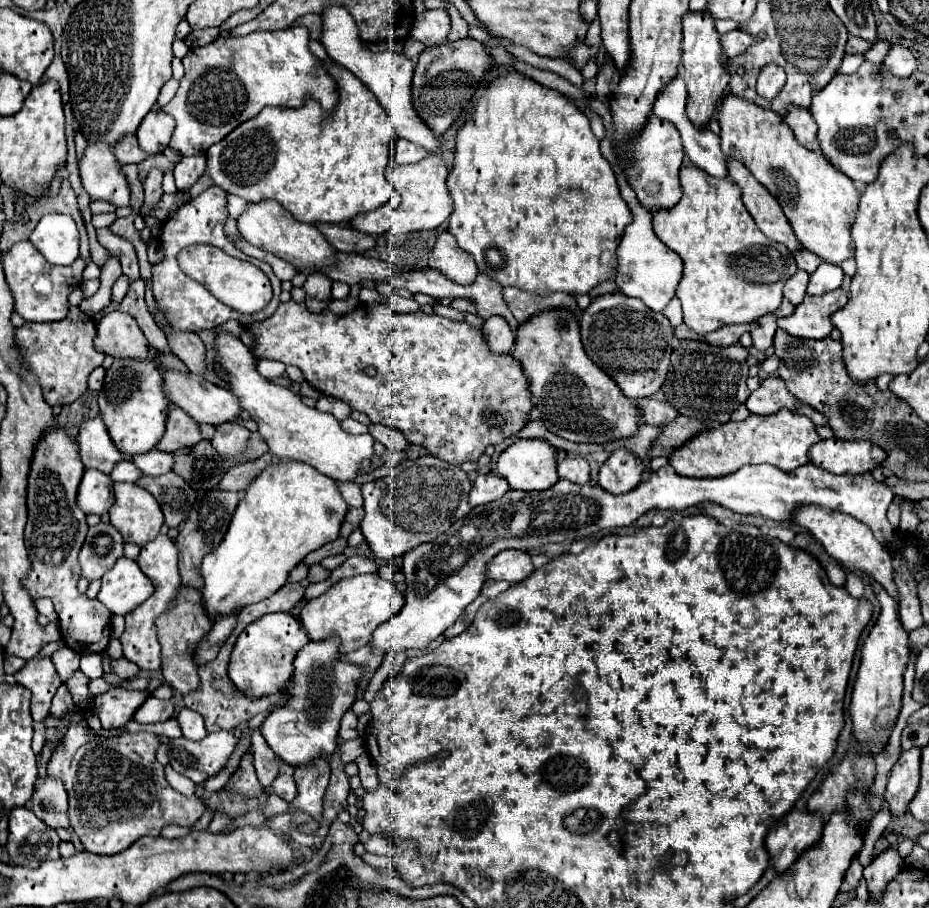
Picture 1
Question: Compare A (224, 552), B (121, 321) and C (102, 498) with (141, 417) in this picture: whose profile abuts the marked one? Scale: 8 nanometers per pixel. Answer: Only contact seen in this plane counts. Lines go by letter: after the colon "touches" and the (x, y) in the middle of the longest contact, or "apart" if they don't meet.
A: apart
B: touches (133, 357)
C: apart

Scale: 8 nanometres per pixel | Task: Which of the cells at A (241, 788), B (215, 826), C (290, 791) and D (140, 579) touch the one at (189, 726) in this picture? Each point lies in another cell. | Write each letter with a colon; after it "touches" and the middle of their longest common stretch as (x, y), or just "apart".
A: apart
B: apart
C: apart
D: apart

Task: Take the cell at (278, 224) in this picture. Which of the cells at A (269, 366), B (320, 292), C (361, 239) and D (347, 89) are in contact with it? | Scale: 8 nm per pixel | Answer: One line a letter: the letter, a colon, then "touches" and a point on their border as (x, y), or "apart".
A: apart
B: touches (316, 272)
C: touches (325, 238)
D: touches (285, 210)

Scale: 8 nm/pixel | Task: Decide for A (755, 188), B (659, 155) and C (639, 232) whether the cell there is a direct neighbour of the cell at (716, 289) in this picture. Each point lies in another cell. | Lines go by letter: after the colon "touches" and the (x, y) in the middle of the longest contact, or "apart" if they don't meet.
A: touches (753, 217)
B: touches (681, 195)
C: touches (671, 250)

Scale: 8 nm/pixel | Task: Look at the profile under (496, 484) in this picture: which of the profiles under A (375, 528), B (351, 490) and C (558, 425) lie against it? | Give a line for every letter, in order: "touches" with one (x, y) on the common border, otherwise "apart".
A: touches (469, 492)
B: apart
C: apart

